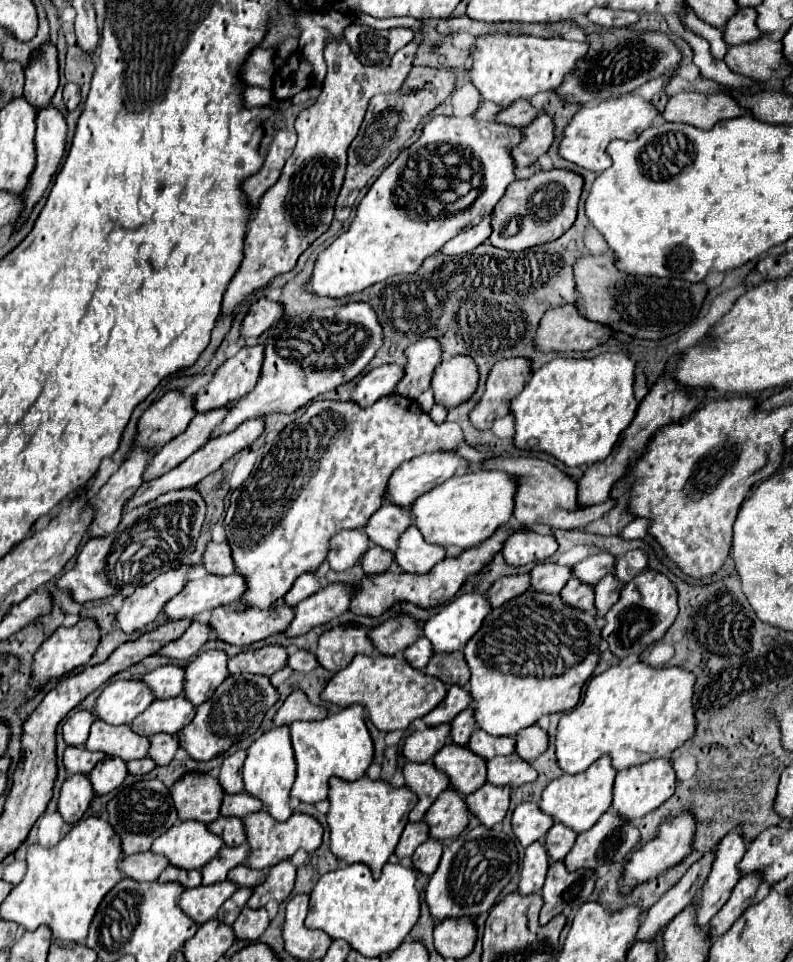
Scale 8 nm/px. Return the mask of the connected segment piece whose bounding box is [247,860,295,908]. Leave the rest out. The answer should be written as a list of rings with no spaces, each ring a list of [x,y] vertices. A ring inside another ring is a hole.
[[[283,860],[281,864],[275,864],[269,870],[267,880],[255,888],[247,906],[263,908],[269,900],[283,902],[291,894],[293,884],[295,884],[295,866],[291,864],[291,860]]]

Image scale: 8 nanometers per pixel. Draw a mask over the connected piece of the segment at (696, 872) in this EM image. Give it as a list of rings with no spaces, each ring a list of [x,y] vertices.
[[[707,852],[705,856],[701,856],[701,860],[691,864],[683,878],[669,892],[665,892],[665,896],[661,896],[661,900],[653,904],[653,908],[649,908],[637,932],[637,940],[655,936],[661,928],[665,928],[665,924],[669,924],[669,920],[673,920],[685,906],[693,902],[693,898],[697,896],[697,888],[701,888],[701,884],[705,884],[705,876],[709,876],[713,856],[715,852]]]

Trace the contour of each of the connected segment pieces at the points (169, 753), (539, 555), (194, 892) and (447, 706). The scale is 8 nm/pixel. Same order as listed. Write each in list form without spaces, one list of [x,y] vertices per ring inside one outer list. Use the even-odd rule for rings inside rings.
[[[159,732],[157,736],[151,736],[151,748],[149,748],[147,756],[151,756],[157,766],[165,766],[173,760],[177,748],[179,748],[179,744],[177,744],[175,734]]]
[[[517,530],[503,544],[503,556],[509,564],[521,566],[527,562],[541,562],[557,550],[557,540],[553,534],[541,536],[533,530]]]
[[[223,880],[211,886],[197,886],[197,888],[189,888],[181,894],[179,898],[179,906],[181,910],[197,924],[203,924],[211,918],[217,916],[219,908],[223,906],[223,902],[227,898],[231,898],[231,894],[237,890],[239,886],[231,880]]]
[[[453,684],[453,686],[449,686],[449,692],[447,692],[445,700],[437,708],[433,708],[433,712],[429,712],[429,716],[423,716],[423,720],[427,722],[427,726],[437,726],[437,724],[443,724],[443,722],[451,722],[469,704],[471,704],[471,696],[467,694],[467,690]]]

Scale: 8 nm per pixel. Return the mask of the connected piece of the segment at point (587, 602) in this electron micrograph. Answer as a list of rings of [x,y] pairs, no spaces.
[[[575,576],[561,590],[561,598],[575,608],[581,608],[585,612],[595,612],[595,608],[593,608],[593,584],[581,584]]]

